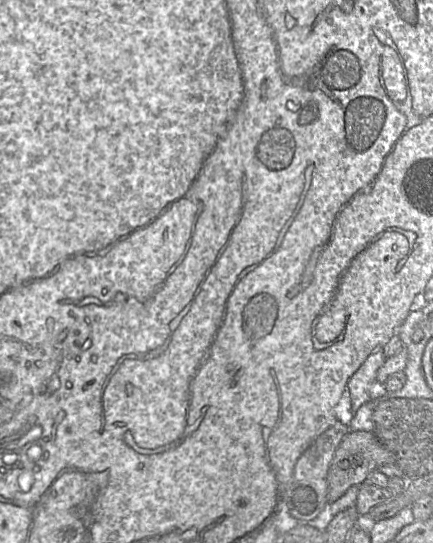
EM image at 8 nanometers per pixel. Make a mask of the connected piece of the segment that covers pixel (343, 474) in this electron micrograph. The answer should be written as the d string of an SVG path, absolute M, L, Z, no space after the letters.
M349 431L337 447L327 475L327 501L333 503L354 486L363 484L369 474L380 466L397 464L395 455L375 436L374 432Z

